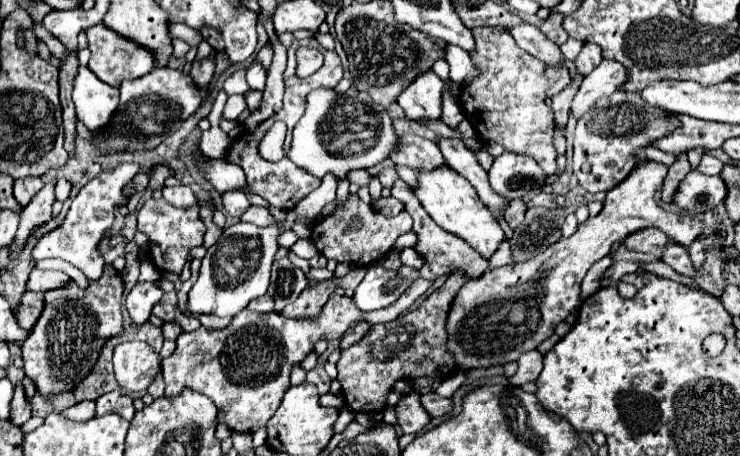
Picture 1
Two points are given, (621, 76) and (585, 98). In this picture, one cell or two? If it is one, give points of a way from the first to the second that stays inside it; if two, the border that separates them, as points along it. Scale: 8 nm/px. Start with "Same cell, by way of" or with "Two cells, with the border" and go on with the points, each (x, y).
Same cell, by way of (597, 88)

